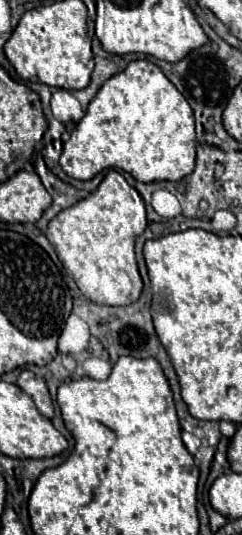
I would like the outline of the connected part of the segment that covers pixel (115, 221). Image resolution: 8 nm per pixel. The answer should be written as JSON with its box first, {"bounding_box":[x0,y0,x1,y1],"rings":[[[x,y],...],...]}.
{"bounding_box":[46,171,146,305],"rings":[[[110,171],[98,189],[76,205],[60,211],[50,223],[46,237],[58,253],[58,259],[64,263],[64,269],[74,277],[78,289],[86,299],[98,305],[130,305],[140,297],[142,279],[138,273],[138,263],[134,257],[134,241],[146,229],[146,207],[140,193],[128,185],[128,181],[118,171]]]}

